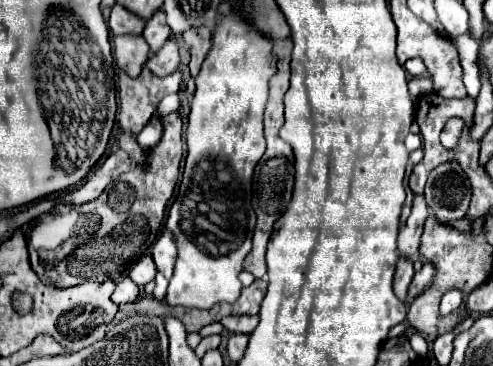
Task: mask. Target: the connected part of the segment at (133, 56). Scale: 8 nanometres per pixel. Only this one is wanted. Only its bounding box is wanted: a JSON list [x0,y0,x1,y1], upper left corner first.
[112,35,150,77]

